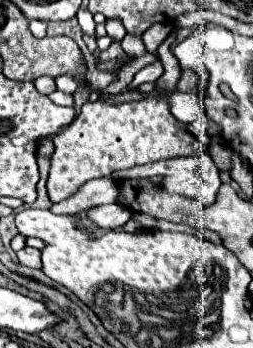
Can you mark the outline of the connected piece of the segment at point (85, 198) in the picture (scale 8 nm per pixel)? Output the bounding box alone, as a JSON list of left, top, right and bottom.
[53,178,116,214]

